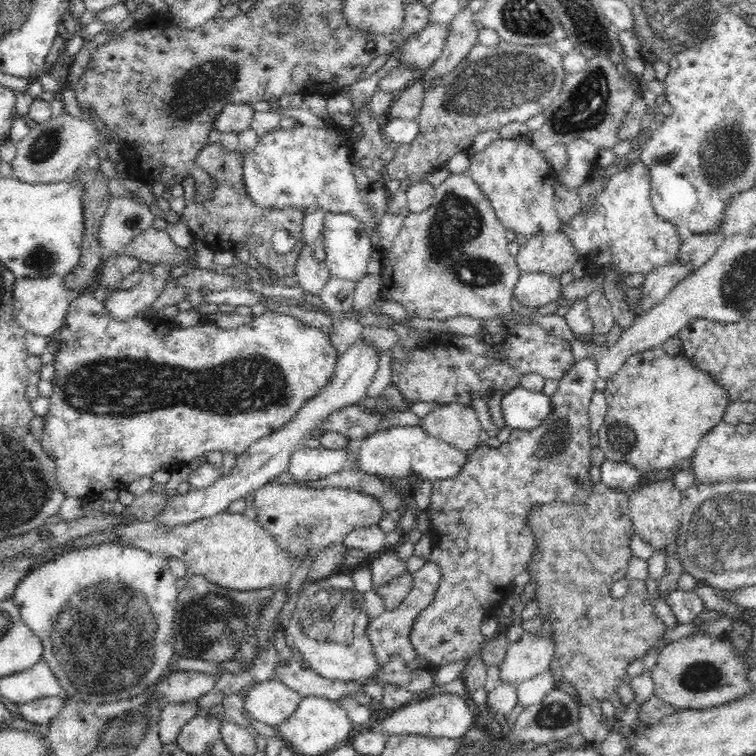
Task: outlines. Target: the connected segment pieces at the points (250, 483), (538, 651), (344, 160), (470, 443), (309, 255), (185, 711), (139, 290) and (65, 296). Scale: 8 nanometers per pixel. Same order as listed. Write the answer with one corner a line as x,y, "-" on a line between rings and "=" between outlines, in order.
361,338
356,340
337,358
330,380
312,398
309,398
284,426
257,440
237,458
235,466
228,475
215,480
210,486
191,488
182,495
171,495
162,512
155,516
155,522
163,526
178,526
199,518
214,516
226,511
234,500
245,498
248,493
262,488
276,476
284,474
288,470
292,454
302,447
302,440
306,436
310,436
334,410
358,403
366,395
368,386
372,384
378,370
378,362
380,355
374,347
364,343
=
525,631
518,642
510,644
506,658
502,660
500,681
502,683
522,683
549,670
556,652
551,635
540,637
=
300,124
298,126
294,126
294,128
288,128
288,130
282,130
277,127
274,132
270,132
270,134
266,134
263,136
256,144
256,148
252,150
252,152
245,153
244,164
243,164
243,178
245,183
245,188
250,199
257,205
262,206
263,208
268,208
269,210
284,210
287,208
296,208
296,209
311,209
316,206
316,211
322,211
324,213
331,214
344,214
350,215
354,217
354,219
360,221
366,233
368,233
368,237
374,238
376,234
372,234
376,232
376,228
379,229
378,218
379,216
371,210
372,206
367,202
364,194
358,189
358,184
356,183
356,178
352,173
352,141
350,138
350,131
348,129
336,129
335,126
331,126
331,124
324,124
324,128
314,128
304,124
=
448,403
437,407
424,418
421,418
420,426
430,436
446,441
464,452
470,452
480,445
478,436
480,436
480,432
483,429
474,409
460,403
=
304,243
292,281
297,283
311,299
315,299
331,274
326,263
320,263
314,258
312,244
=
187,701
184,703
170,703
163,707
158,722
158,734
161,743
176,743
182,728
196,716
199,716
198,703
196,701
=
154,264
150,272
145,272
143,279
132,288
118,289
103,301
106,311
116,321
125,322
138,317
141,311
146,311
158,295
163,292
166,279
170,276
170,270
174,266
169,264
=
52,275
47,277
17,277
13,284
14,317
17,324
26,332
38,336
52,336
66,320
71,304
71,292
66,288
63,277

